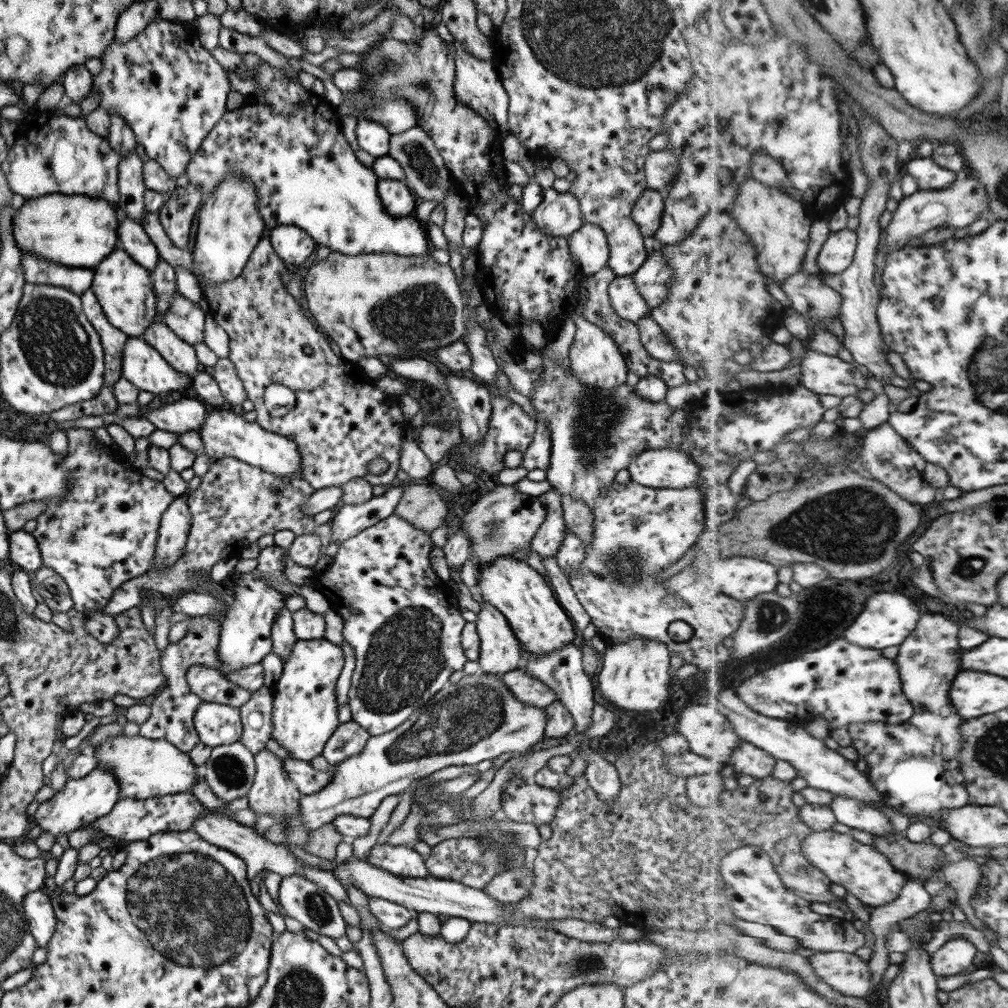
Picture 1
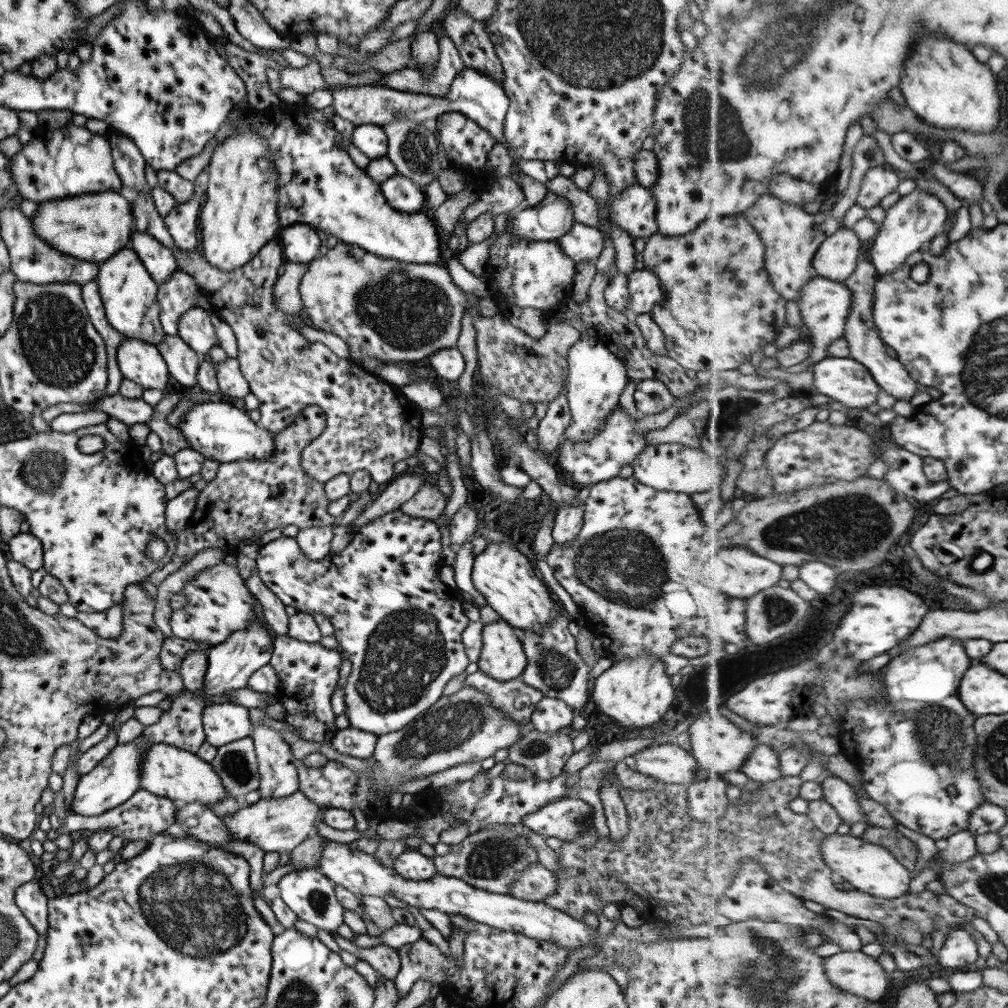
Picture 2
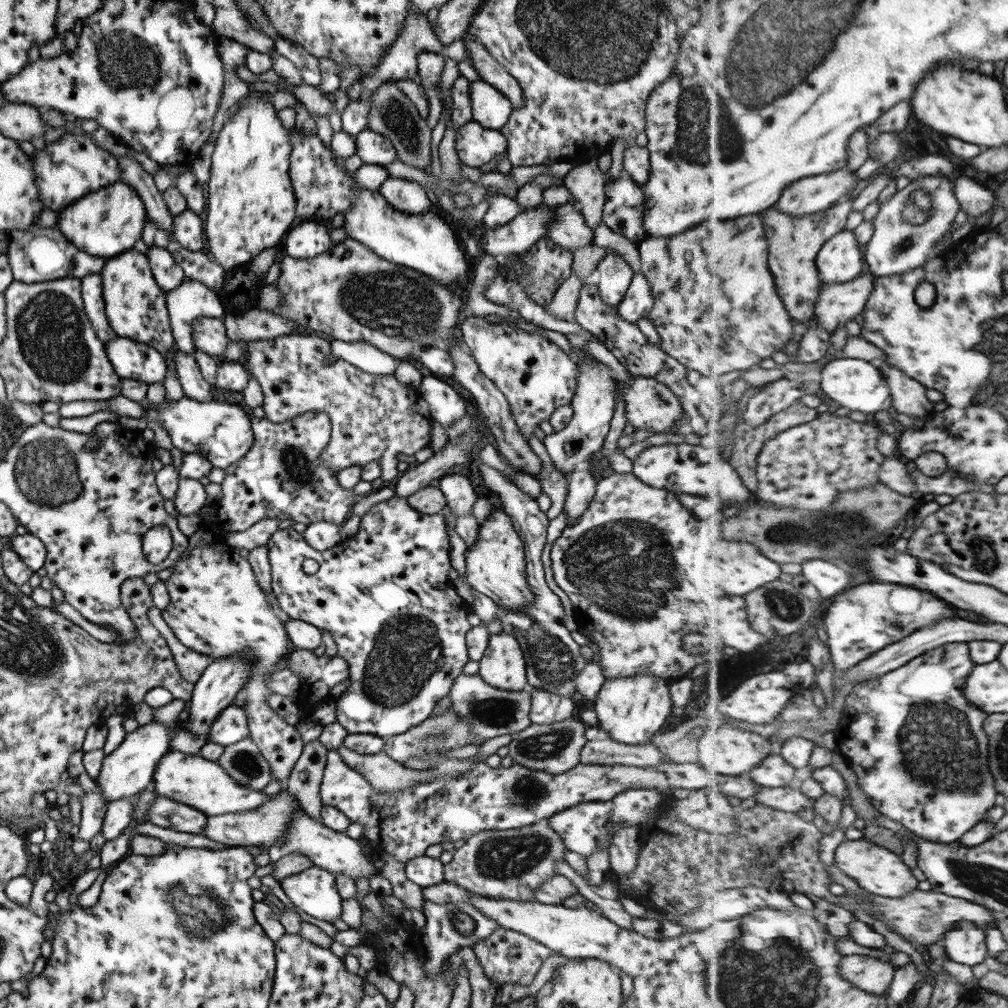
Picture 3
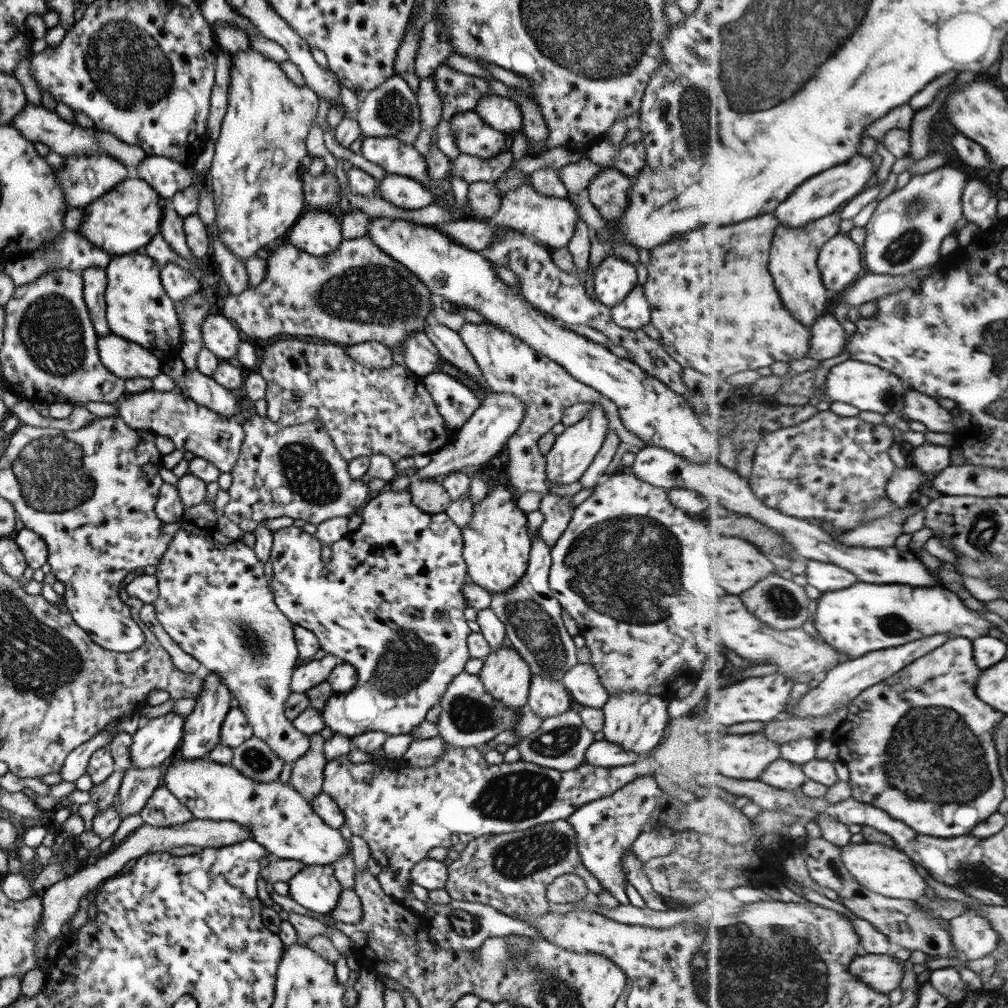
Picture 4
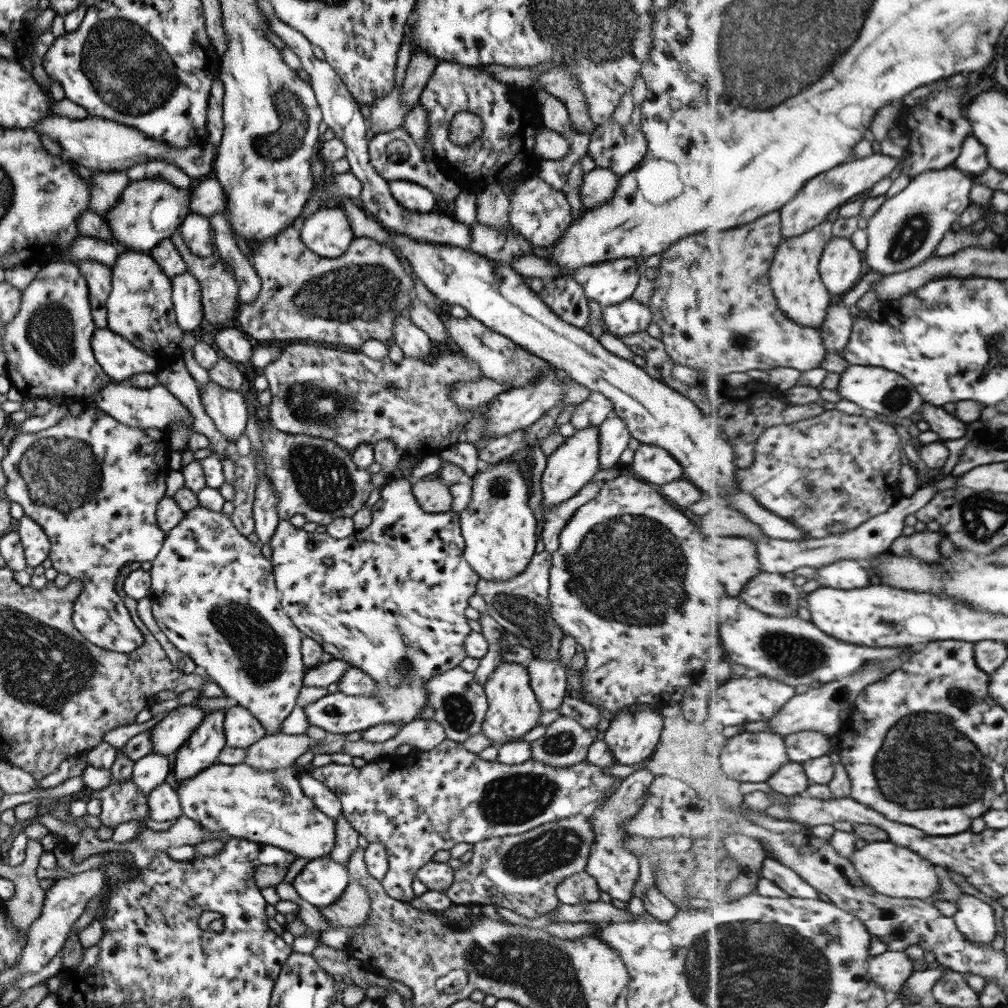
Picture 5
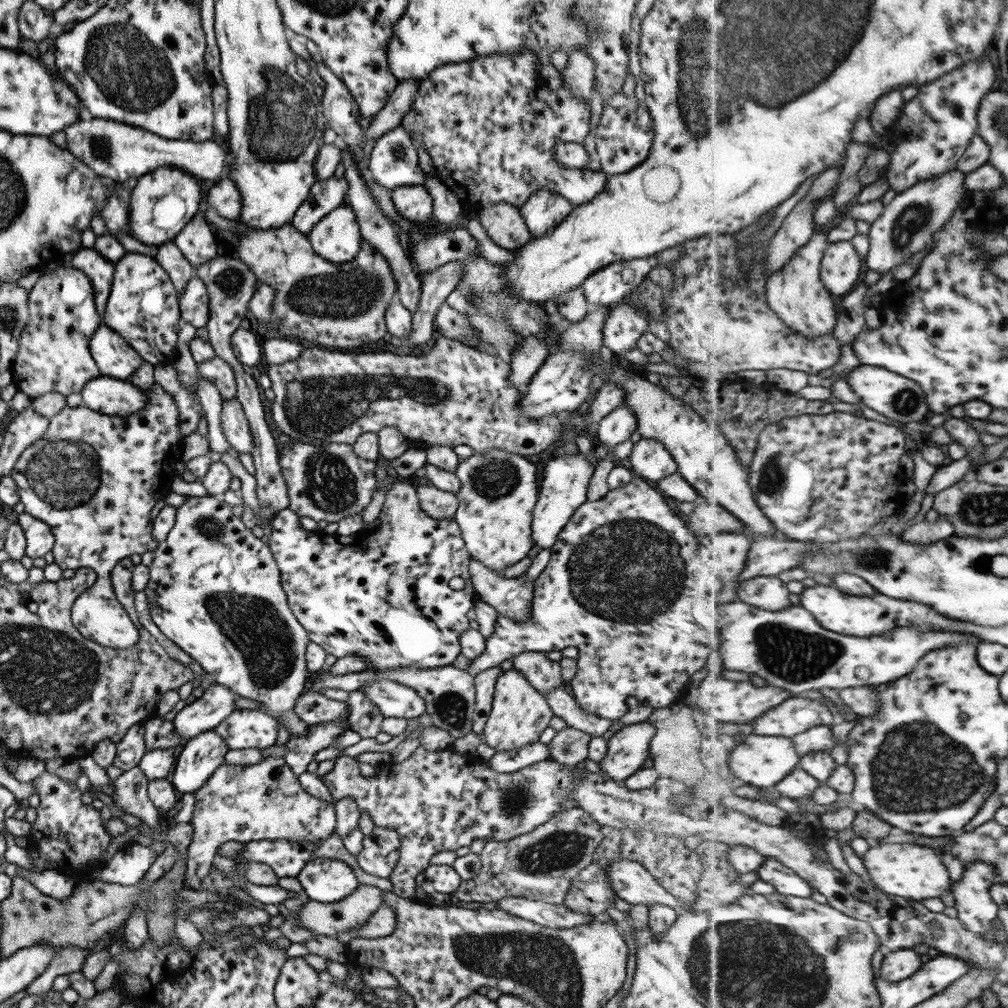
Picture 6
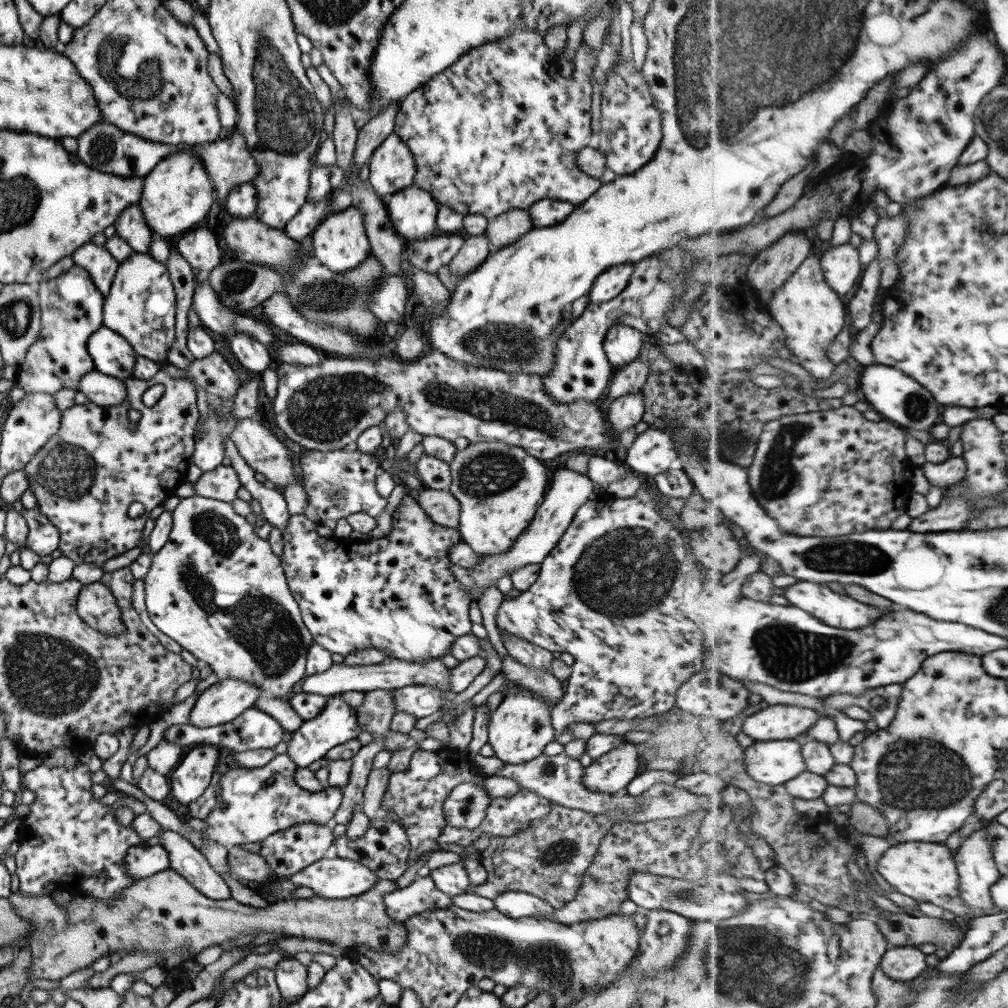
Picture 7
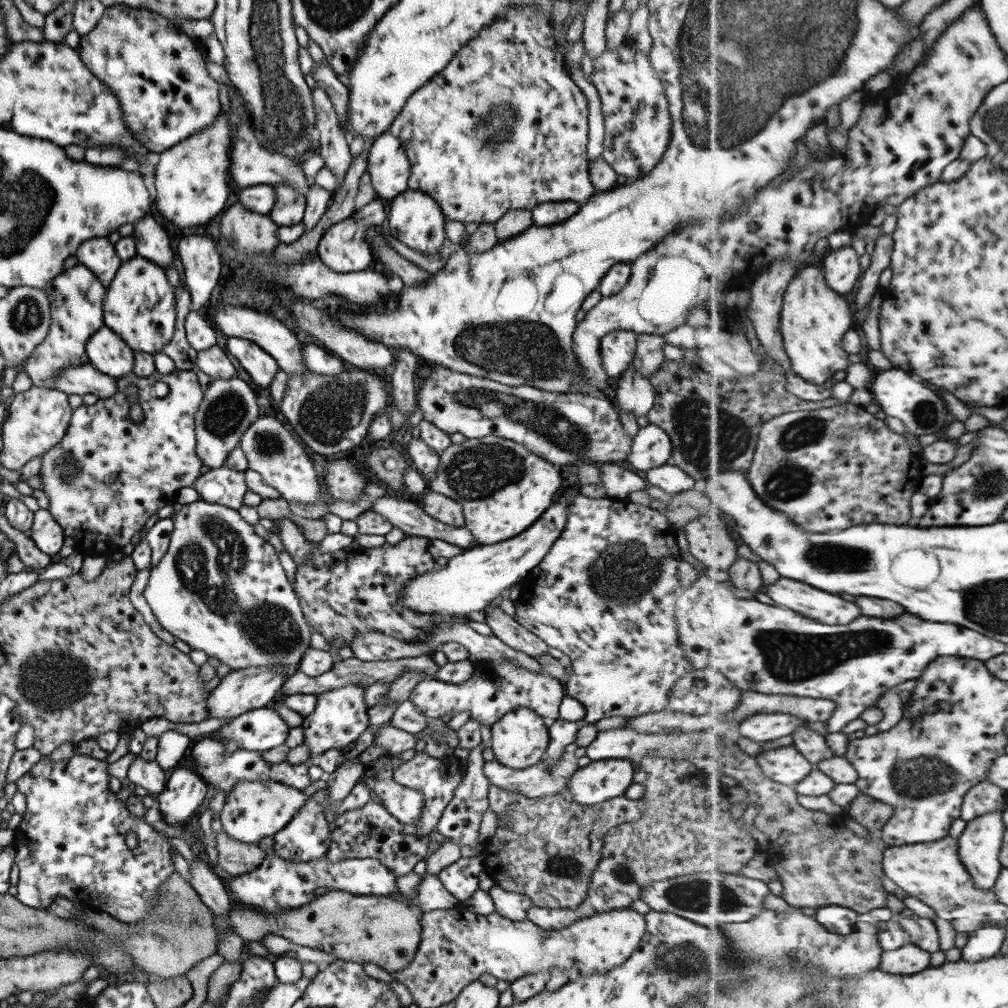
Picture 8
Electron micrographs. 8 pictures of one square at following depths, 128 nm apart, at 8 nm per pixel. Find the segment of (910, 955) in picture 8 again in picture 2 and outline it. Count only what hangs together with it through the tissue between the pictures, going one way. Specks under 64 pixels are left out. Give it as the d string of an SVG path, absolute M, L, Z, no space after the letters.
M841 951L828 956L824 965L829 980L843 992L878 1002L885 996L885 988L889 990L890 974L885 974L877 959L862 951Z

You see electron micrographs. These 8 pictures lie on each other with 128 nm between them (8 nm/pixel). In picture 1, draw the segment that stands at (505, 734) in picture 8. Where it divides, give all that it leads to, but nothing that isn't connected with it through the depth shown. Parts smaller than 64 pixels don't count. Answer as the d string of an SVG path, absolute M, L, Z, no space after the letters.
M479 603L474 623L479 639L476 662L481 672L502 675L521 668L521 647L505 617L492 604Z

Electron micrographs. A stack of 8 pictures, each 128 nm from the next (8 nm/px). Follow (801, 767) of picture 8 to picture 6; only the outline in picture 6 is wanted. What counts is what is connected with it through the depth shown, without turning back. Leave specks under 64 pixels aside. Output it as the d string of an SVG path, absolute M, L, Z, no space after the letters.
M755 733L738 736L739 746L732 750L729 759L732 773L744 784L759 788L775 787L788 774L800 766L801 756L792 738L786 736L761 736Z

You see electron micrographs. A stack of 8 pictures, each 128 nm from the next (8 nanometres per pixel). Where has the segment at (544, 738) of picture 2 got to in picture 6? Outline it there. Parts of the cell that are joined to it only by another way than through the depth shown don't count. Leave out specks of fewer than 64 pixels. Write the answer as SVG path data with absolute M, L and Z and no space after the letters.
M567 726L557 731L546 744L548 758L559 764L581 763L586 759L591 737L576 728Z

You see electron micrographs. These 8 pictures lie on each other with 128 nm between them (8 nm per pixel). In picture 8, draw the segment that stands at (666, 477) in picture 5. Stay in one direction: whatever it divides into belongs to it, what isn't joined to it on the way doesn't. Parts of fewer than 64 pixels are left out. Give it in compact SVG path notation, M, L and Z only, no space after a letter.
M648 424L638 427L638 431L631 437L626 461L631 470L642 474L645 470L669 462L671 449L667 434L658 426Z

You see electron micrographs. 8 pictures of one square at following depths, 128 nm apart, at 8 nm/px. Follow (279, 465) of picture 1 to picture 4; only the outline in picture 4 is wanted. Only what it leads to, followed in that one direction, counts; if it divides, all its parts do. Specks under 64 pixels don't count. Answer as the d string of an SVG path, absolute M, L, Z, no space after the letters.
M151 389L137 394L124 393L114 405L118 410L118 417L129 428L145 429L155 435L166 436L173 442L175 450L192 452L195 457L213 463L219 472L229 472L237 460L246 420L241 413L223 416L210 408L195 404L181 392L159 392Z

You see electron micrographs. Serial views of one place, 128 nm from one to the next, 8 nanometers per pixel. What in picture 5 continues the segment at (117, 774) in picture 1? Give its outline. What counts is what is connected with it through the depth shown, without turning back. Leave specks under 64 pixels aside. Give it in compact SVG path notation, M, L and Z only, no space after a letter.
M245 763L210 764L195 776L177 782L176 794L182 815L194 820L208 833L225 831L229 838L245 839L286 850L299 858L319 859L332 851L334 820L319 812L313 802L301 791L297 773L291 766L273 770L255 770Z

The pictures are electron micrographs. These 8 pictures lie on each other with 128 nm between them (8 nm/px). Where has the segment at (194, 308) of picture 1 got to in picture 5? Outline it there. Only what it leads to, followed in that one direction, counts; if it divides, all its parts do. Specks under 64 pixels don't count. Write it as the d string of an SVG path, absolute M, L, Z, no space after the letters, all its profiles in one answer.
M231 325L218 328L212 334L211 343L222 358L237 365L248 360L254 347L247 334Z

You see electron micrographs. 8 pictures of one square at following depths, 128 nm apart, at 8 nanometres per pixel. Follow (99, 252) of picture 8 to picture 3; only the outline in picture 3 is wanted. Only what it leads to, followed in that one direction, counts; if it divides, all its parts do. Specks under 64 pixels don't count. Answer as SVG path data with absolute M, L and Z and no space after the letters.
M88 274L80 278L80 297L86 318L96 332L97 338L102 343L113 340L116 334L104 316L104 300L102 299L101 279L98 274Z

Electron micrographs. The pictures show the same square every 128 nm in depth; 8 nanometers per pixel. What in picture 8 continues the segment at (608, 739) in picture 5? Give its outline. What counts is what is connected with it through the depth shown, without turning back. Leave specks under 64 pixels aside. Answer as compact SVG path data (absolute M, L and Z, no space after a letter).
M629 759L591 761L573 772L566 792L577 804L594 805L622 796L632 783L632 774Z

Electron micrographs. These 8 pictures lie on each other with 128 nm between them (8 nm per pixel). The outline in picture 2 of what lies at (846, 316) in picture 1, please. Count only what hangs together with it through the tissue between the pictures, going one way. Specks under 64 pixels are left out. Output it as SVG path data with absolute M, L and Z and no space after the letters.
M863 241L860 250L860 258L856 271L843 282L853 291L854 301L849 320L845 324L845 334L843 338L847 342L847 347L852 359L861 361L873 374L875 382L879 383L881 389L886 394L894 397L894 399L909 399L915 396L915 392L919 390L919 385L916 380L913 380L911 373L906 366L898 359L887 354L887 344L882 339L880 328L877 328L875 320L873 320L874 304L876 304L876 282L879 274L877 267L870 260L870 250L872 249L873 241Z

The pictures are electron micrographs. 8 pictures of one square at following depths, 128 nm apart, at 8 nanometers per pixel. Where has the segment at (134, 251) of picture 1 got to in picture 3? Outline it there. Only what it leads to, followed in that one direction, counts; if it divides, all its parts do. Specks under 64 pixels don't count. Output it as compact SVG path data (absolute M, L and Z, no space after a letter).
M147 247L144 255L157 283L162 291L173 290L184 279L182 268L164 248Z

